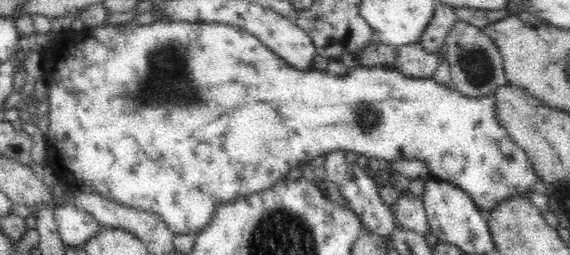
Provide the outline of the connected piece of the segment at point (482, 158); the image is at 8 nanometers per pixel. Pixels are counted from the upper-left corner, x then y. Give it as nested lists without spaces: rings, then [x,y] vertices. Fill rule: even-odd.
[[[157,20],[156,22],[146,25],[132,25],[127,23],[125,25],[115,25],[115,27],[105,25],[95,26],[94,28],[85,27],[81,30],[81,32],[82,36],[79,32],[75,34],[72,30],[69,31],[68,34],[71,35],[71,39],[74,44],[68,48],[65,46],[65,42],[67,42],[67,34],[62,34],[57,37],[53,47],[40,51],[44,72],[43,80],[50,85],[48,87],[48,134],[45,137],[48,164],[53,167],[55,171],[61,170],[61,173],[63,173],[63,171],[71,173],[71,183],[73,183],[73,185],[77,185],[79,190],[99,194],[106,200],[119,203],[120,205],[129,207],[133,210],[157,214],[167,224],[167,227],[175,234],[197,233],[198,231],[201,231],[209,223],[209,220],[213,217],[213,214],[215,214],[215,211],[217,211],[221,204],[230,203],[241,196],[265,191],[266,189],[273,187],[273,185],[275,185],[275,183],[277,183],[280,179],[287,177],[287,173],[289,173],[293,167],[298,167],[299,163],[303,163],[303,161],[307,161],[307,159],[313,159],[318,155],[325,155],[327,152],[332,151],[342,151],[344,153],[351,151],[351,153],[357,153],[357,155],[363,155],[363,157],[385,159],[385,161],[388,162],[401,158],[420,159],[421,161],[424,161],[428,167],[430,167],[429,171],[435,179],[447,181],[450,184],[457,186],[459,189],[462,189],[473,198],[473,202],[477,205],[477,208],[480,208],[485,212],[491,211],[495,209],[495,207],[499,207],[501,203],[508,202],[508,199],[515,198],[517,195],[527,195],[527,191],[540,181],[540,176],[536,174],[536,171],[533,171],[532,160],[529,159],[526,151],[521,149],[513,141],[513,138],[508,134],[508,131],[499,124],[499,119],[496,119],[495,97],[493,96],[481,96],[477,98],[465,96],[461,92],[457,93],[456,89],[453,90],[449,89],[449,87],[443,87],[443,85],[437,85],[433,79],[407,78],[397,70],[393,70],[392,68],[383,68],[380,66],[355,67],[345,76],[333,76],[325,70],[317,71],[309,69],[301,71],[285,63],[285,61],[283,61],[283,59],[281,59],[276,53],[273,53],[273,51],[271,51],[268,47],[265,47],[265,44],[261,43],[255,35],[251,35],[248,31],[245,31],[240,27],[231,27],[221,23],[189,23],[185,20]],[[157,87],[183,87],[185,97],[157,97]]]

